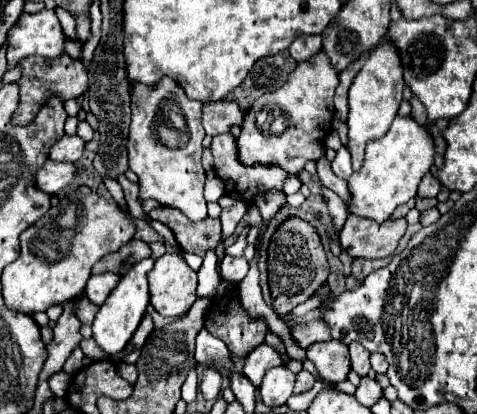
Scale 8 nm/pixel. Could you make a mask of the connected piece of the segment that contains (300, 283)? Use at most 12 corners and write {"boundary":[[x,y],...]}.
{"boundary":[[298,216],[268,246],[272,308],[306,302],[328,274],[316,228]]}

